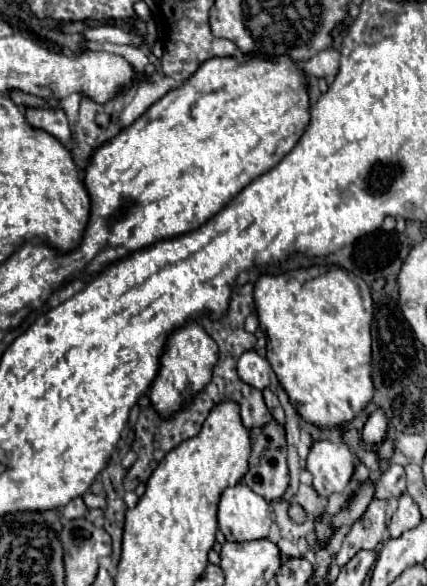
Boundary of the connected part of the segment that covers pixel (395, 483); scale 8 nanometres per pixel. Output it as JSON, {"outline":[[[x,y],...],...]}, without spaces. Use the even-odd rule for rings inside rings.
{"outline":[[[389,464],[385,468],[385,472],[381,474],[379,482],[377,482],[377,490],[375,490],[375,498],[399,498],[401,494],[405,494],[407,484],[405,484],[405,470],[399,464]]]}

